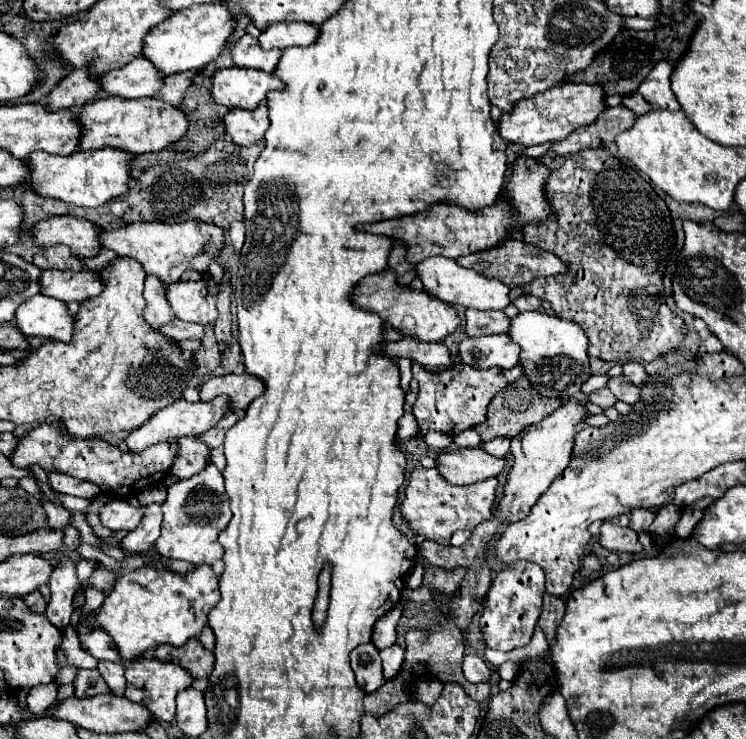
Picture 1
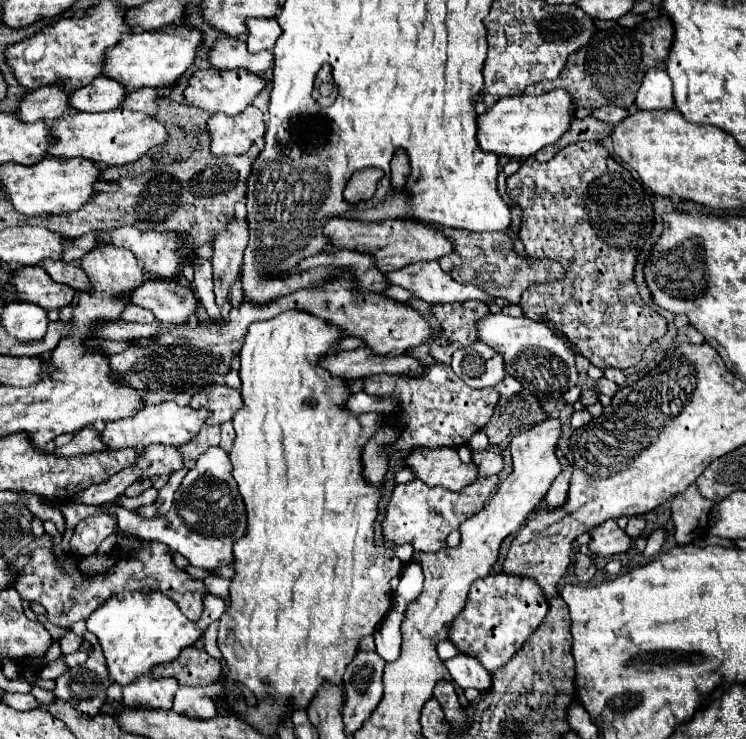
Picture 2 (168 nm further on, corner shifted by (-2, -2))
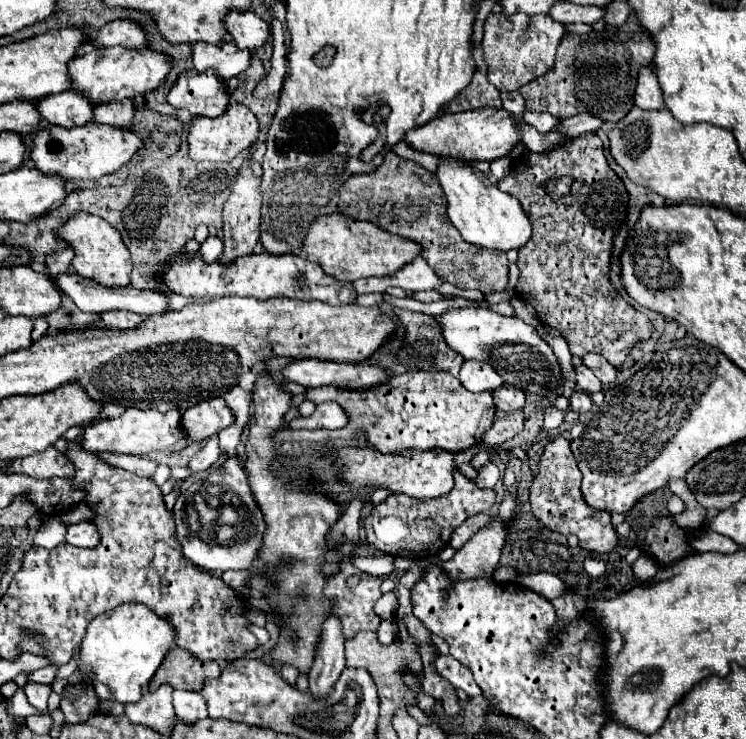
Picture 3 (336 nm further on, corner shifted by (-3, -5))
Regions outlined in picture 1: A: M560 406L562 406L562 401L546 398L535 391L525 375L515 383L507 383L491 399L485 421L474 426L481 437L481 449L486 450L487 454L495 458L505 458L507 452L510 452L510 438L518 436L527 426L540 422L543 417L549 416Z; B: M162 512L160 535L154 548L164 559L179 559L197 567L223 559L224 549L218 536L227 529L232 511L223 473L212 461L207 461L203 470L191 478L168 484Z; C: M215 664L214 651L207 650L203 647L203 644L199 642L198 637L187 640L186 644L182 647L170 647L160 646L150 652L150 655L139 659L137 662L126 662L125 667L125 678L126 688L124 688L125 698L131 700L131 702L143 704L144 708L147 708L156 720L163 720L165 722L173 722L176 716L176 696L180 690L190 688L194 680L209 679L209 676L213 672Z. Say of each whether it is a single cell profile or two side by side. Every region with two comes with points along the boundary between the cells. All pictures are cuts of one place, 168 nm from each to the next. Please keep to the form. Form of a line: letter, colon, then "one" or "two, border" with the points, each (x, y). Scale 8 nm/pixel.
A: two, border (509, 439), (500, 436), (482, 442)
B: one
C: two, border (149, 655), (163, 662), (176, 663), (194, 679)

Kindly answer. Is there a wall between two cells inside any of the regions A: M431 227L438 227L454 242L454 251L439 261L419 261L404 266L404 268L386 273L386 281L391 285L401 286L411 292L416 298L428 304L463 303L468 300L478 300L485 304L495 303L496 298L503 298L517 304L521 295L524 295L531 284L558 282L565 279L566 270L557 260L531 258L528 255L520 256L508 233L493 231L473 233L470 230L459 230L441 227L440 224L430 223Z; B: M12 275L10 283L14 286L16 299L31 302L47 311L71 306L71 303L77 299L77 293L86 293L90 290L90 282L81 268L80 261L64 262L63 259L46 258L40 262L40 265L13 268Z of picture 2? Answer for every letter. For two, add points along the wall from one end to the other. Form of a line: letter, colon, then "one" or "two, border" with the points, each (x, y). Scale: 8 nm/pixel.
A: two, border (439, 261), (438, 264), (457, 281), (476, 285), (490, 296), (496, 297)
B: two, border (39, 265), (55, 281), (70, 285), (78, 292)

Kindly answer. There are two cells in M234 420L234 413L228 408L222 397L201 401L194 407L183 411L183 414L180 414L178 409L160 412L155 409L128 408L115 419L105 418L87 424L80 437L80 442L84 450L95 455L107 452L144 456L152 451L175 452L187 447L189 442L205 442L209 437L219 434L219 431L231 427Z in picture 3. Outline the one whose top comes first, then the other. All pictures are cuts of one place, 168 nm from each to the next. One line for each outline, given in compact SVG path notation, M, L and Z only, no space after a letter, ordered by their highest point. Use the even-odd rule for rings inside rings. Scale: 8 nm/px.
M222 397L201 401L181 414L181 426L189 442L205 442L219 431L231 427L234 420L234 413Z
M128 408L115 419L105 418L87 424L80 442L84 450L95 455L107 452L131 456L144 456L152 451L175 452L189 445L185 430L181 426L181 414L178 409L160 412L155 409Z

